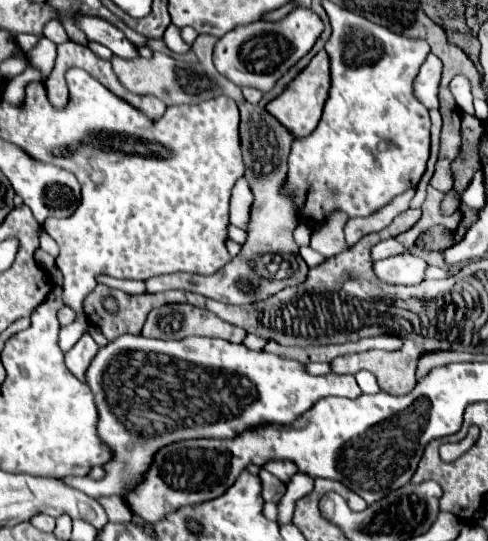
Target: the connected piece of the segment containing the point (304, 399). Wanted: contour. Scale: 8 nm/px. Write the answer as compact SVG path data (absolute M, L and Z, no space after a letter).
M122 334L100 348L94 362L90 364L90 370L86 372L86 384L94 392L94 400L100 412L100 438L114 450L114 462L104 466L106 478L98 482L92 478L64 478L64 482L70 482L70 486L90 494L92 498L112 494L122 496L130 486L134 486L134 482L138 482L138 478L142 478L142 470L150 466L154 452L170 442L192 438L234 438L242 430L258 424L292 424L324 396L358 398L362 394L354 376L312 376L306 372L302 362L264 350L256 352L244 344L200 336L188 336L182 340L158 340L146 338L142 334Z

